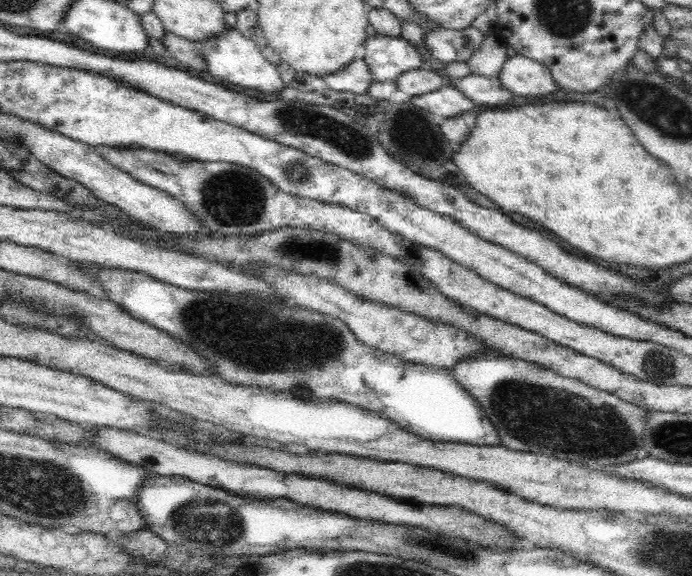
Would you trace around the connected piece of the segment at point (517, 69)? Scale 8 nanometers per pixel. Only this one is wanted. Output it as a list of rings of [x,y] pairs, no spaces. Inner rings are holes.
[[[512,56],[504,62],[498,80],[506,90],[510,90],[514,96],[520,98],[542,98],[546,94],[552,94],[556,90],[562,90],[554,78],[548,66],[526,58],[526,56]]]

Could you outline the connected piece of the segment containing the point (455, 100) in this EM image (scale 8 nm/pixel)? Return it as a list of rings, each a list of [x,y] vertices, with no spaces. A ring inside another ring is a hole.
[[[444,84],[436,92],[414,96],[408,104],[428,110],[432,114],[438,114],[442,118],[462,116],[464,112],[470,112],[474,108],[474,102],[466,94],[462,94],[458,88],[452,88],[450,84]]]

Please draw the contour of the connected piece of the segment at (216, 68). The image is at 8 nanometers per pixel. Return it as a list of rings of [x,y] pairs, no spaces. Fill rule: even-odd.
[[[228,26],[226,32],[218,34],[216,38],[210,38],[204,44],[204,60],[208,64],[208,72],[216,78],[222,78],[230,84],[238,84],[244,88],[254,88],[264,94],[276,94],[286,88],[286,82],[280,78],[280,72],[276,66],[272,66],[266,56],[262,54],[262,44],[248,40],[240,30]]]

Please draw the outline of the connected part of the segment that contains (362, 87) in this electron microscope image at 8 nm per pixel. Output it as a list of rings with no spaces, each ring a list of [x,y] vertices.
[[[362,56],[352,60],[348,66],[344,66],[338,72],[322,76],[326,82],[328,90],[338,90],[338,92],[354,92],[354,94],[366,94],[370,84],[374,82],[372,72]]]

